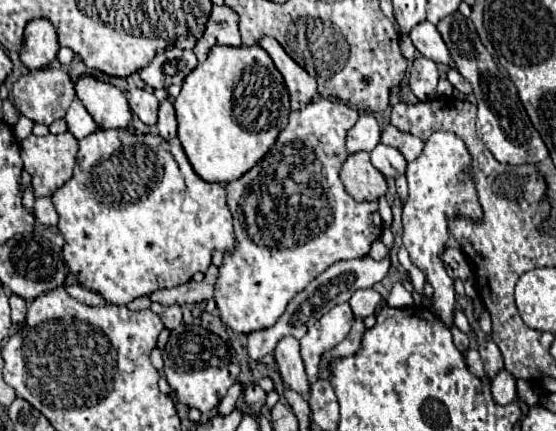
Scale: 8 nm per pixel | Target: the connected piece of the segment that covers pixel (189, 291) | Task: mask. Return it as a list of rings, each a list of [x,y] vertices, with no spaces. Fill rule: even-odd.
[[[210,265],[208,271],[204,273],[204,281],[196,283],[196,281],[188,281],[184,285],[172,287],[172,289],[162,289],[150,295],[152,301],[158,301],[162,305],[184,305],[184,303],[200,303],[212,297],[214,293],[214,283],[218,277],[218,269],[216,265]]]

